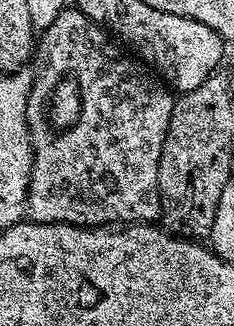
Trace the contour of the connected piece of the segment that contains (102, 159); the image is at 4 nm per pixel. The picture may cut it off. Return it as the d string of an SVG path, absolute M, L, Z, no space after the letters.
M45 38L36 43L35 62L41 67L31 78L29 97L25 100L25 128L29 131L29 147L33 150L33 167L29 172L29 191L25 196L24 217L30 222L62 222L68 226L112 226L118 224L153 224L162 217L161 193L157 191L159 156L173 114L174 95L158 79L144 74L140 61L128 58L109 38Z

